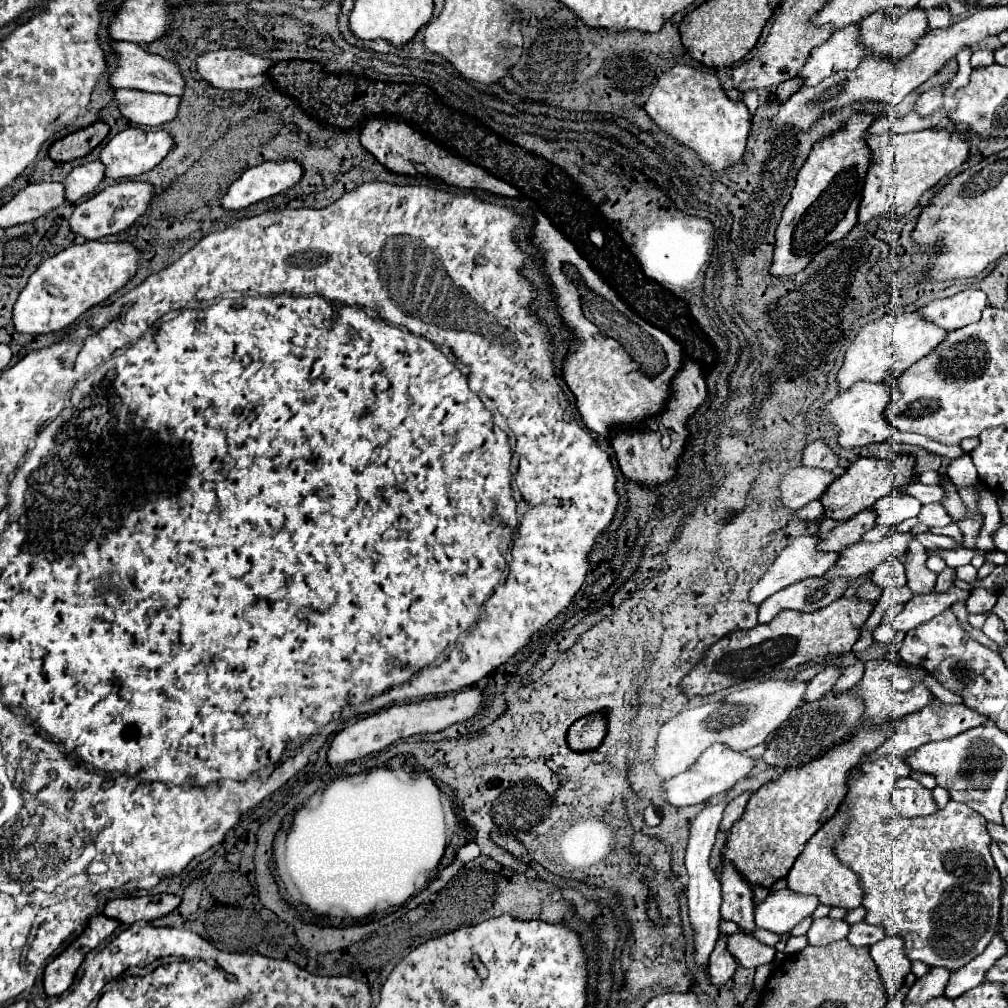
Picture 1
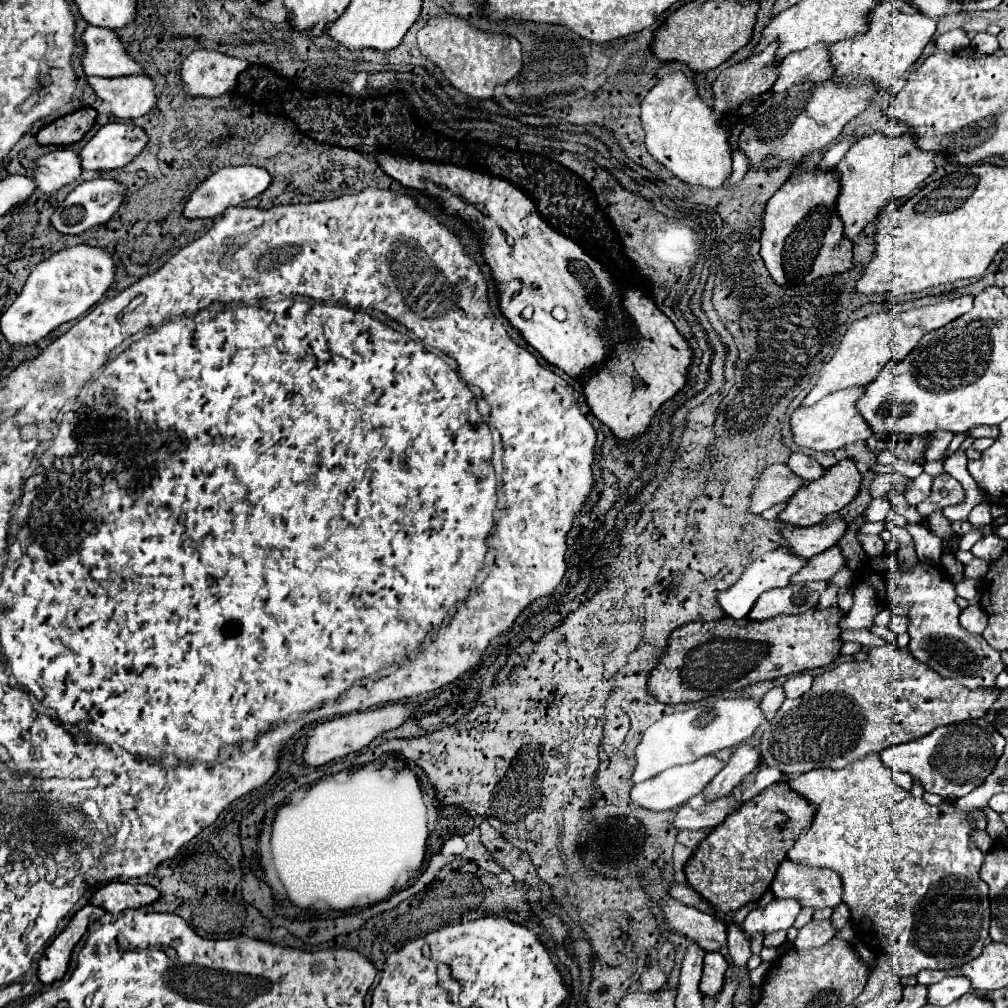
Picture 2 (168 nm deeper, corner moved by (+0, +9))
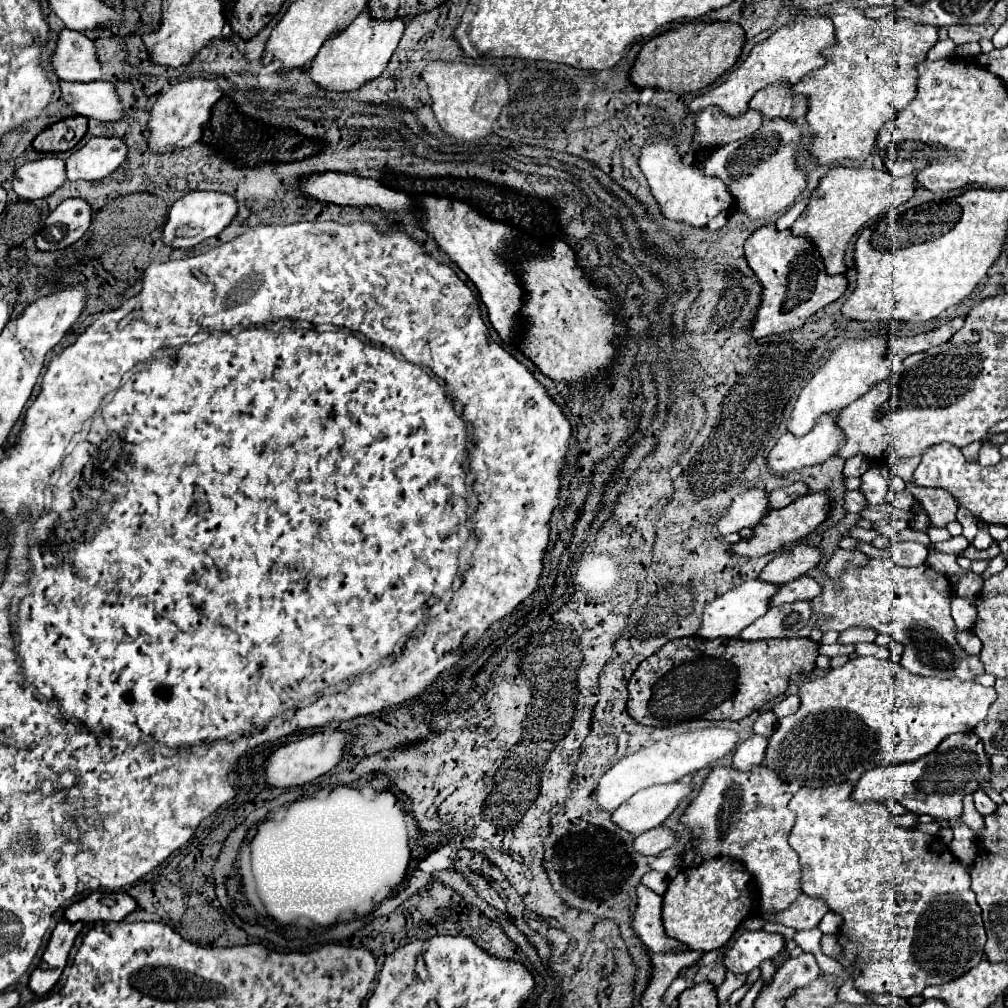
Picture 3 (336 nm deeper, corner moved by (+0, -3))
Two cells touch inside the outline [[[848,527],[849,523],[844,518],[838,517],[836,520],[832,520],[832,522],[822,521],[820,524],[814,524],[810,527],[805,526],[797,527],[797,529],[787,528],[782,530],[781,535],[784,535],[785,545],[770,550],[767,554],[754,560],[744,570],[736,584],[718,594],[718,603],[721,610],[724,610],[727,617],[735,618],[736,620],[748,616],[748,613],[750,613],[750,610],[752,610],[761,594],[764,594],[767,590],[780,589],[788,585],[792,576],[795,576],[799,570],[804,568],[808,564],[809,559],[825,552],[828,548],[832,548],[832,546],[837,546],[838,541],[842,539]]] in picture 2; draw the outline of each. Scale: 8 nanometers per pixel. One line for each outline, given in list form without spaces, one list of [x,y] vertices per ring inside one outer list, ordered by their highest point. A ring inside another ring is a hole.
[[[838,517],[832,522],[822,521],[810,527],[787,528],[781,531],[781,535],[784,535],[785,547],[791,553],[797,557],[812,559],[828,548],[837,546],[848,527],[849,523]]]
[[[785,545],[770,550],[767,554],[754,560],[754,562],[744,570],[744,573],[740,576],[740,579],[736,581],[736,584],[718,594],[718,603],[720,604],[721,610],[724,610],[727,617],[735,618],[736,620],[748,616],[748,613],[750,613],[750,610],[752,610],[752,607],[754,607],[756,600],[760,598],[761,594],[764,594],[767,590],[780,589],[788,585],[792,576],[795,576],[808,562],[809,558],[797,557],[797,555],[791,553]]]

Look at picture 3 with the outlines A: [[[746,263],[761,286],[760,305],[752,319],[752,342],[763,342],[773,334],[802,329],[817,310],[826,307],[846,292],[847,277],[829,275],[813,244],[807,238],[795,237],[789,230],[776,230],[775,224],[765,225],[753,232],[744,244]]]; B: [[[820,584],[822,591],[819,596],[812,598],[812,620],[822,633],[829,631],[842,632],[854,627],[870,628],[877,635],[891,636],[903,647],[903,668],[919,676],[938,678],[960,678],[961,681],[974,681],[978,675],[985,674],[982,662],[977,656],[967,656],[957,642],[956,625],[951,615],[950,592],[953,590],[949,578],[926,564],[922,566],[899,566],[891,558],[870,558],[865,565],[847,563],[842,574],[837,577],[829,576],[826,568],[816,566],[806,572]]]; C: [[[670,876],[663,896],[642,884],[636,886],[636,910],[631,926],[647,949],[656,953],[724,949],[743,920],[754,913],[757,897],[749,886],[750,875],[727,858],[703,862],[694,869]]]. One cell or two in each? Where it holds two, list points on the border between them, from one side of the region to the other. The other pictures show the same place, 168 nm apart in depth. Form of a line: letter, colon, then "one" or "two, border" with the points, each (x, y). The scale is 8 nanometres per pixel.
A: one
B: one
C: two, border (662, 896), (660, 917), (663, 931), (672, 937), (683, 950)

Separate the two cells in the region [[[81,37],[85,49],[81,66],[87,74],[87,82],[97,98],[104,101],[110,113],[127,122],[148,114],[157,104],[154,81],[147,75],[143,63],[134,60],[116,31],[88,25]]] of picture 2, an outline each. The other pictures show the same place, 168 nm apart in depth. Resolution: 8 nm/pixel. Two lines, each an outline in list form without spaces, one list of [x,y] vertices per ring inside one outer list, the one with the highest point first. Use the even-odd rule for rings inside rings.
[[[88,25],[81,37],[85,49],[81,66],[87,76],[147,76],[143,63],[134,60],[116,31]]]
[[[87,76],[97,98],[104,101],[115,118],[131,122],[142,118],[157,104],[154,81],[147,76],[99,78]]]

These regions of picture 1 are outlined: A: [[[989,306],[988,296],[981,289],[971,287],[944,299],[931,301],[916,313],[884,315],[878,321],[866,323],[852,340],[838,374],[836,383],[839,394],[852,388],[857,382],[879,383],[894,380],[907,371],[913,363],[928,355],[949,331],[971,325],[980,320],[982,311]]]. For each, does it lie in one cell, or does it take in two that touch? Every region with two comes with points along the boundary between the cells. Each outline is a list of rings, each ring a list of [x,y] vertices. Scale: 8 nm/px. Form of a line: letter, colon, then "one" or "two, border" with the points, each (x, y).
A: two, border (918, 315), (927, 322), (931, 322), (948, 332)

